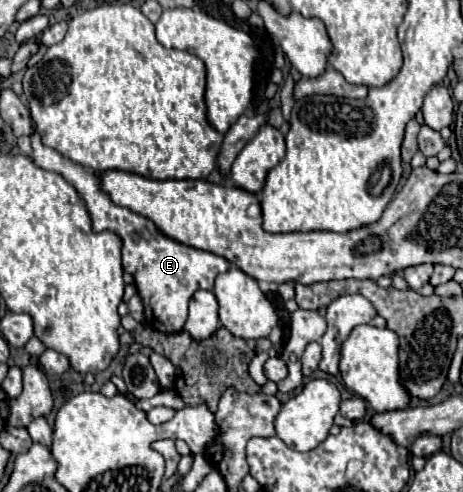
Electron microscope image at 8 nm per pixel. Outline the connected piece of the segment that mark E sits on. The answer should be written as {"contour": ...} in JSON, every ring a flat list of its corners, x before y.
{"contour":[[34,125,30,139,32,139,32,149,34,149,34,155,32,155,34,163,42,169,60,173,62,177,66,177,66,181,70,181,76,187,76,191,80,193,80,197,84,199,84,203,88,207,94,231,96,229,110,229,122,237,122,241,124,241,122,265,124,265,124,271,128,271,134,277,138,295,144,303,144,321,152,329,162,331,162,333,182,331,186,317,188,317,188,303,190,303,192,295,200,289,212,291,216,275,228,271,230,263,220,255,200,251,194,247,186,247,186,245,162,235,150,219,146,219,138,213,132,213,126,207,114,205,110,201,110,197,96,187,96,173,86,171,82,165,76,165,76,163,64,159,54,149,42,145,40,135,36,131,36,125]]}

